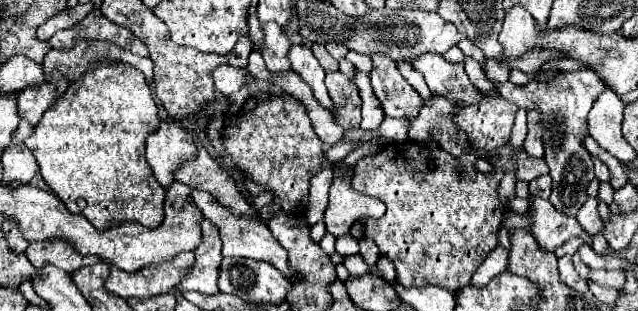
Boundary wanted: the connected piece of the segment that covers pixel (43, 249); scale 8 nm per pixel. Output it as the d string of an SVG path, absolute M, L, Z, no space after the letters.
M52 239L52 241L38 241L38 243L30 243L26 253L28 261L40 269L44 267L44 263L52 263L54 267L66 271L66 273L74 273L76 269L80 267L86 267L86 265L94 265L98 263L100 259L96 255L92 257L84 257L84 255L78 255L76 251L72 251L72 247L62 241L62 239Z

